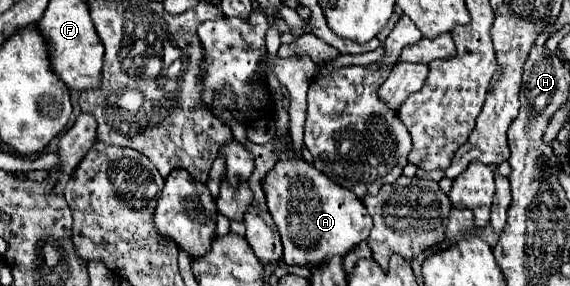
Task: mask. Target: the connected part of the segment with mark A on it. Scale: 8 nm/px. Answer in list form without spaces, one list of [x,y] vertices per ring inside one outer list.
[[[293,157],[293,163],[281,163],[281,167],[273,167],[267,175],[269,179],[263,179],[263,189],[269,213],[283,241],[287,265],[323,265],[333,257],[345,257],[369,237],[373,221],[361,199],[337,187],[329,177],[315,171],[313,165]]]

